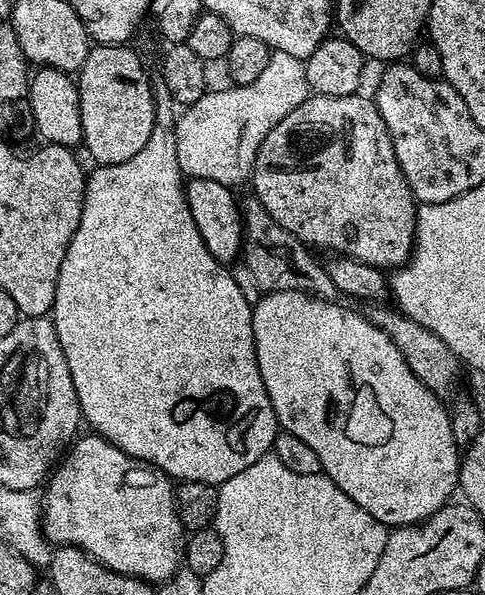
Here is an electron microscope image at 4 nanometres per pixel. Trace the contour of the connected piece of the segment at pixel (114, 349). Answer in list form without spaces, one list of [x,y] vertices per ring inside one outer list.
[[[162,81],[153,82],[152,96],[156,99],[154,129],[150,133],[150,141],[146,141],[135,160],[130,163],[96,165],[93,166],[93,171],[91,168],[87,172],[84,181],[82,221],[78,221],[78,229],[66,249],[66,257],[62,257],[62,269],[58,277],[58,289],[54,293],[50,318],[56,326],[56,336],[62,345],[70,377],[74,381],[74,393],[80,402],[83,422],[87,426],[89,423],[92,426],[89,428],[95,434],[101,435],[130,457],[139,459],[142,463],[151,463],[157,471],[163,471],[173,481],[198,481],[219,485],[230,481],[230,477],[242,473],[242,469],[254,465],[254,461],[272,451],[278,424],[274,409],[270,405],[270,397],[266,393],[266,385],[262,385],[262,373],[258,369],[252,328],[253,304],[242,293],[231,270],[225,264],[219,263],[214,253],[210,253],[210,249],[206,249],[206,241],[202,241],[202,233],[198,233],[198,225],[194,225],[194,217],[188,204],[186,179],[178,165],[178,115],[175,110],[172,112],[174,100],[170,89],[166,89]]]

